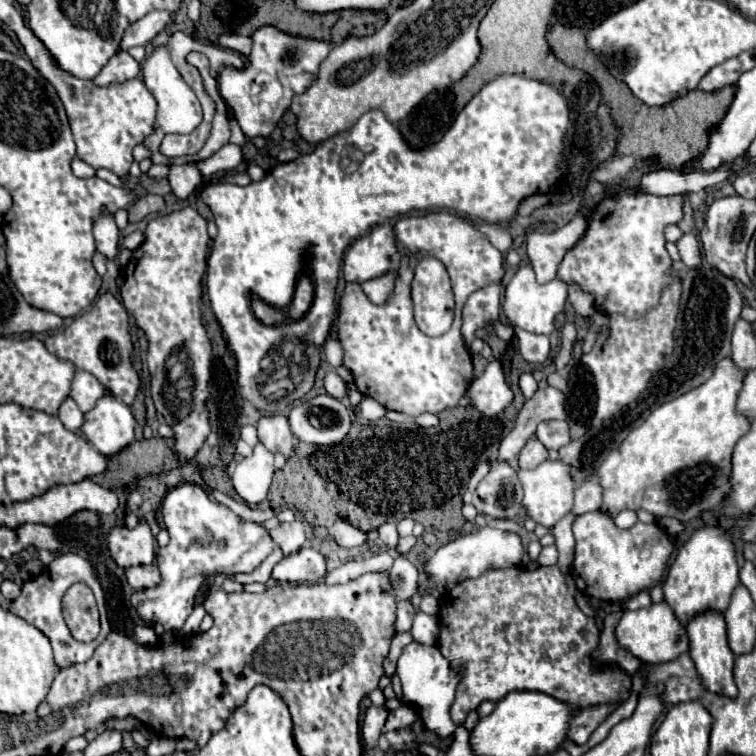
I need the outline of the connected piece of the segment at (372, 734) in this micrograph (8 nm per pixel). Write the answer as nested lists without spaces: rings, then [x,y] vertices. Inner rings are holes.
[[[371,706],[365,714],[365,720],[363,720],[363,728],[361,728],[361,736],[363,736],[363,744],[367,750],[371,750],[373,746],[377,746],[377,740],[381,736],[381,730],[383,730],[383,724],[387,720],[387,710],[381,706]]]

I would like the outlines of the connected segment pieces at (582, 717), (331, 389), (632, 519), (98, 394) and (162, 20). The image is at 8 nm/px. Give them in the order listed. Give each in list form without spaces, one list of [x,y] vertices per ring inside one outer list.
[[[603,704],[603,706],[595,706],[595,708],[585,708],[585,710],[581,710],[581,712],[571,720],[567,738],[573,740],[575,744],[585,744],[585,742],[589,740],[589,736],[593,734],[593,730],[595,730],[615,708],[617,708],[617,706]]]
[[[327,372],[325,374],[325,390],[329,396],[337,398],[337,400],[345,400],[347,398],[347,388],[345,388],[345,382],[335,374],[335,372]]]
[[[623,510],[623,512],[619,512],[617,516],[615,516],[615,526],[617,528],[631,528],[631,526],[635,526],[639,522],[639,518],[637,518],[637,514],[633,512],[633,510]]]
[[[77,370],[75,378],[73,378],[73,386],[71,386],[71,398],[77,402],[77,406],[83,412],[89,412],[91,408],[95,408],[97,400],[101,400],[105,396],[105,388],[85,370]]]
[[[163,10],[149,12],[145,18],[141,18],[139,22],[127,28],[123,42],[121,42],[121,50],[149,44],[169,22],[173,22],[173,12],[163,12]]]

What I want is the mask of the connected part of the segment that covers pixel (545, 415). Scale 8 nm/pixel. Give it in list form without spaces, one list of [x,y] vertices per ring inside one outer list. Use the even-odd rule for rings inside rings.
[[[553,386],[539,388],[533,398],[529,398],[517,416],[515,428],[503,438],[499,446],[499,460],[511,462],[517,458],[525,442],[535,436],[535,428],[543,420],[565,420],[565,396]]]

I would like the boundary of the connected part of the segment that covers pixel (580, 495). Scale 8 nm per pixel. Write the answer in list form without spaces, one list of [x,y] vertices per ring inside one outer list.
[[[595,476],[585,480],[575,490],[573,502],[575,502],[573,508],[571,508],[573,516],[581,516],[581,514],[587,514],[587,512],[599,510],[601,508],[601,486],[599,486],[599,480]]]

